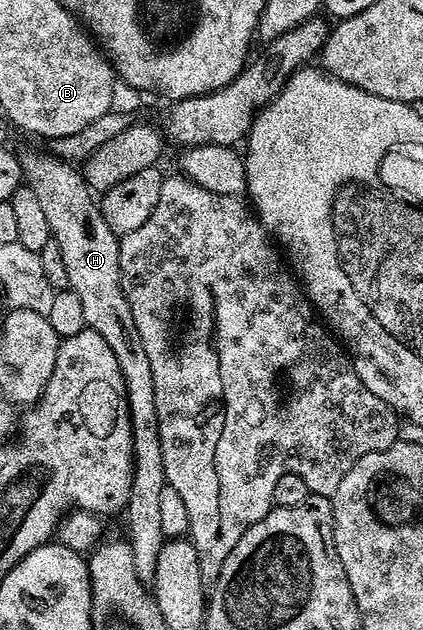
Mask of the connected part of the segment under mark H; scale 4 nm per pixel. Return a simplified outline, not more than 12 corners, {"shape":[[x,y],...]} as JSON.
{"shape":[[23,152],[87,330],[122,369],[132,426],[126,538],[148,585],[162,533],[154,373],[120,241],[73,164]]}

